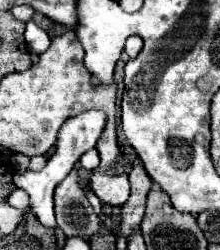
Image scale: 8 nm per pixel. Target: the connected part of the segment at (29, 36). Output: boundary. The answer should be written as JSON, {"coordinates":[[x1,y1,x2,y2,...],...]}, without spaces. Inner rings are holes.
{"coordinates":[[27,22,27,30,25,30,25,40,27,40,27,44,29,44,29,50,33,52,33,54,43,54,47,48,49,48,49,44,51,44,51,38,47,36,47,32,45,30,41,30,35,22]]}

